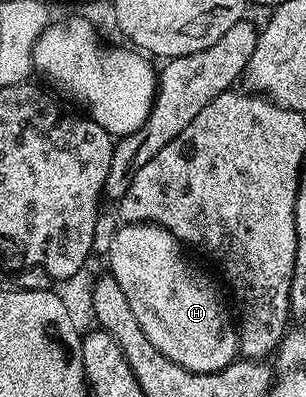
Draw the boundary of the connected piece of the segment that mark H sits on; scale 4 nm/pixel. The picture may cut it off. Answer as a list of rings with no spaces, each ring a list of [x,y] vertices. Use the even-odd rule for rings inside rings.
[[[133,223],[119,226],[110,241],[108,273],[120,283],[152,347],[188,371],[215,373],[231,365],[240,353],[238,331],[213,279],[186,258],[182,242],[166,229]]]

